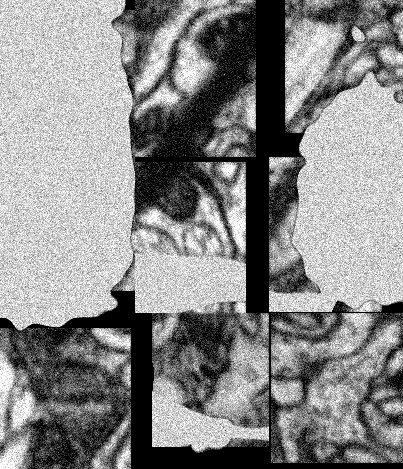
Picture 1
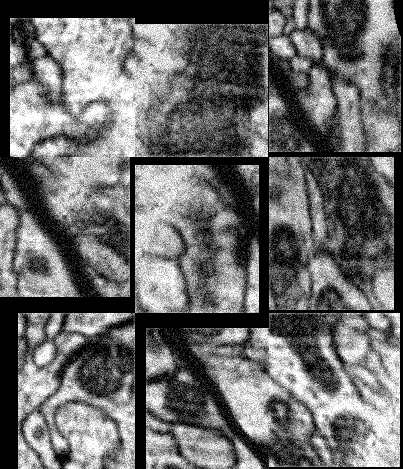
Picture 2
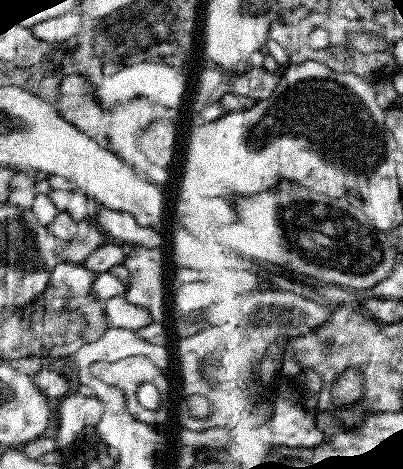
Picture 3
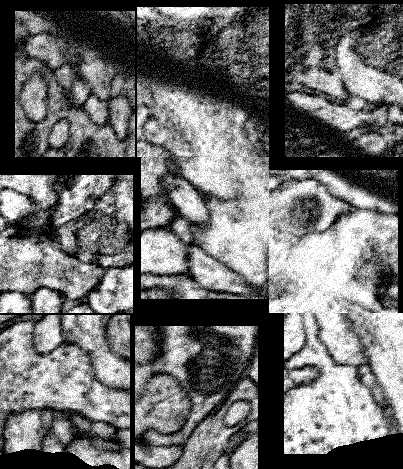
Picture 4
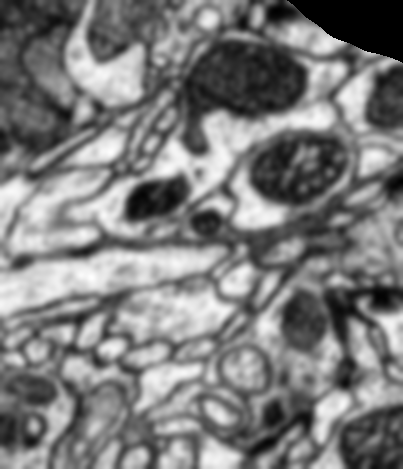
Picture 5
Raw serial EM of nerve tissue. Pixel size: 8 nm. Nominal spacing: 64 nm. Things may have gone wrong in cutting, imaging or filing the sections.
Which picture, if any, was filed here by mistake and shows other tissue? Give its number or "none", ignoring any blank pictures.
none

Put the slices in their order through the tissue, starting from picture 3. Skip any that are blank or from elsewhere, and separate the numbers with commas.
3, 5, 1, 4, 2

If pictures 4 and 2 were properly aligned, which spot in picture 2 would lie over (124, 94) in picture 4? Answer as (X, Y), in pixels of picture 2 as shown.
(286, 12)

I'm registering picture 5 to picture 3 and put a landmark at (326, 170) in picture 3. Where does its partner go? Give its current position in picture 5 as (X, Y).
(254, 120)

